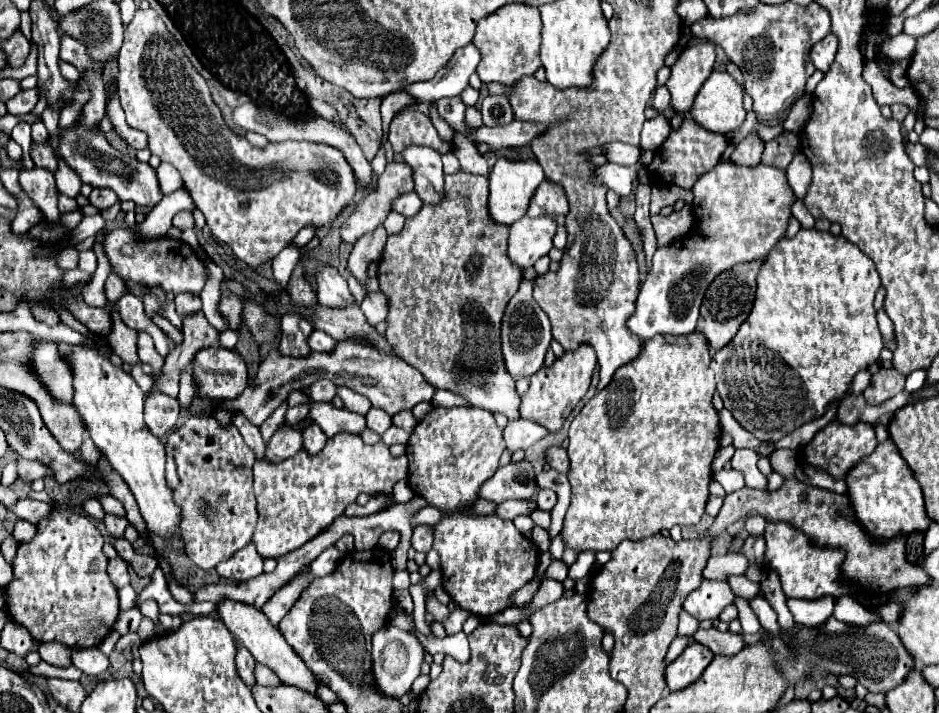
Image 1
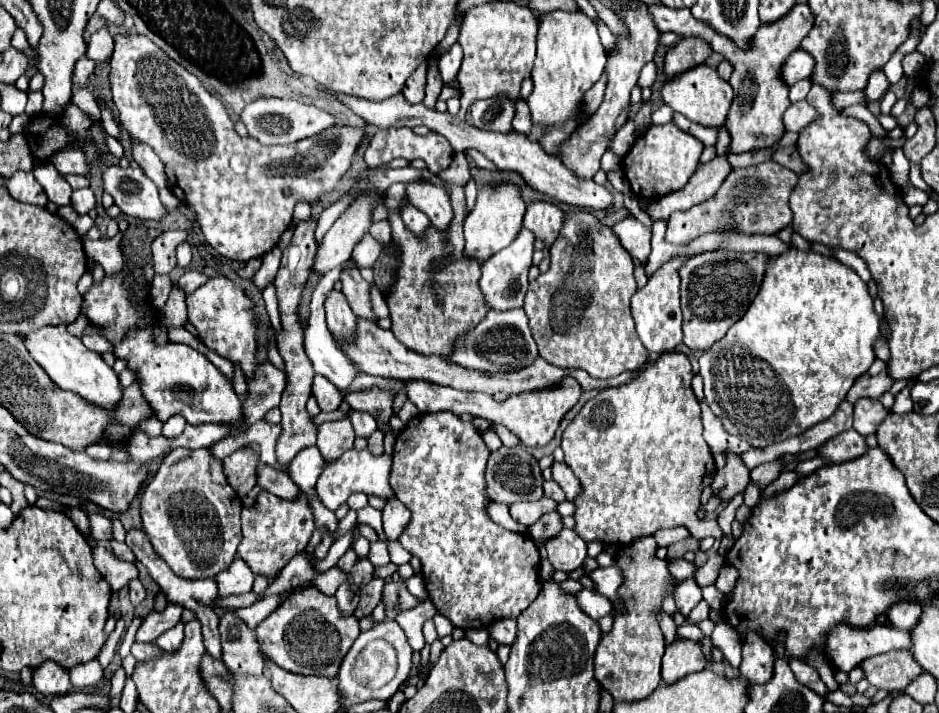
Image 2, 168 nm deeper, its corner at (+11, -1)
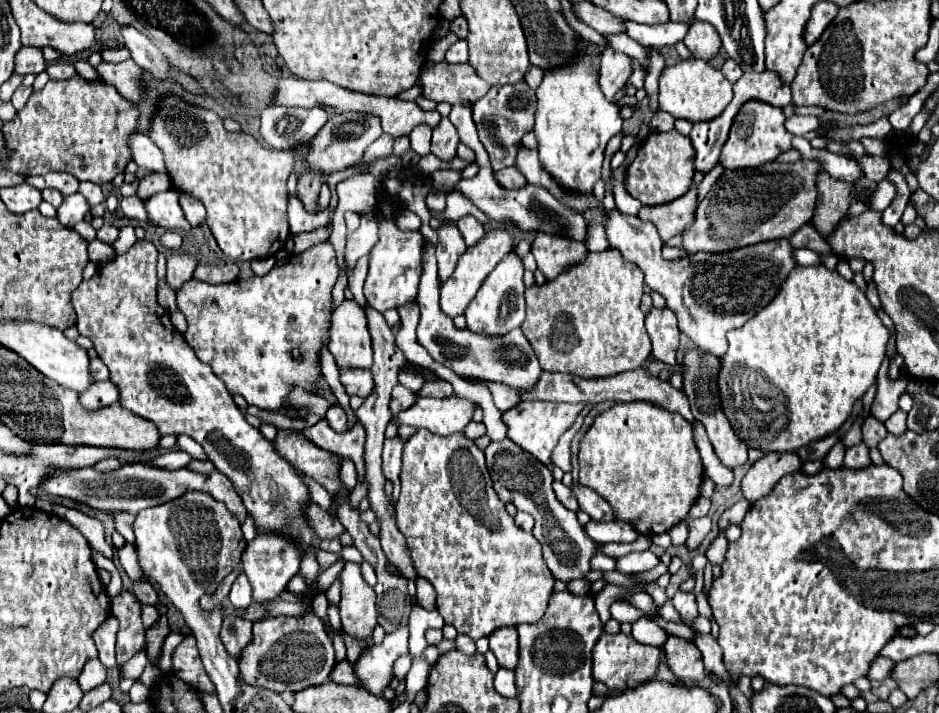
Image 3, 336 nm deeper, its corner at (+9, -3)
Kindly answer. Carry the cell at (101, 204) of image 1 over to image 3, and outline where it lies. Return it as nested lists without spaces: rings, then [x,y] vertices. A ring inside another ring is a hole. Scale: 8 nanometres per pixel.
[[[75,193],[75,195],[65,197],[63,203],[59,205],[59,209],[57,209],[57,221],[63,227],[73,227],[75,223],[83,221],[83,217],[85,217],[87,211],[89,211],[87,201],[83,199],[83,195]]]

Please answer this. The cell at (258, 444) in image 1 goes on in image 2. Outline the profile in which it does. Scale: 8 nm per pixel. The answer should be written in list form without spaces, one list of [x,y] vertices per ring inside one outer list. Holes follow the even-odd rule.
[[[265,463],[257,465],[257,485],[283,499],[295,499],[299,493],[297,491],[299,487],[289,479],[287,473],[283,473],[279,469],[275,471],[271,465],[265,465]]]

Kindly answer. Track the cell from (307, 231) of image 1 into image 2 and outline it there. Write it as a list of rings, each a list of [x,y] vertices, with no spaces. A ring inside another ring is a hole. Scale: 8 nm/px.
[[[304,201],[299,202],[293,214],[293,225],[296,225],[299,221],[306,221],[311,216],[311,206]]]

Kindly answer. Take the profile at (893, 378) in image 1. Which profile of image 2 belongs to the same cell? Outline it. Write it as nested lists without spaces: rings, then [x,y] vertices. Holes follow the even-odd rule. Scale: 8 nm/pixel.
[[[861,397],[855,403],[853,429],[857,429],[857,433],[861,433],[863,437],[867,437],[869,433],[877,431],[877,425],[885,419],[885,415],[887,415],[887,409],[881,405],[879,399]]]

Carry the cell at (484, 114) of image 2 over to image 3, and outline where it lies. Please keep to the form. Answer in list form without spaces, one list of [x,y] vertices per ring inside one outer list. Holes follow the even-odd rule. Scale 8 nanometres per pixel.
[[[525,83],[491,87],[485,97],[473,103],[473,121],[479,131],[479,139],[489,153],[493,171],[515,165],[515,153],[519,149],[523,133],[529,133],[535,123],[535,91]]]

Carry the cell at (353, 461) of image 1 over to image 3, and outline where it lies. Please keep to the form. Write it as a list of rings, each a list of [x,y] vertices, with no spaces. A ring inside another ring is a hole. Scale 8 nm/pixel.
[[[259,531],[257,537],[245,547],[243,557],[241,557],[243,571],[245,571],[245,575],[247,575],[247,579],[253,587],[253,601],[265,603],[265,601],[277,599],[279,593],[293,579],[293,575],[297,575],[299,563],[301,563],[301,553],[289,539],[273,535],[273,533],[261,533]]]

